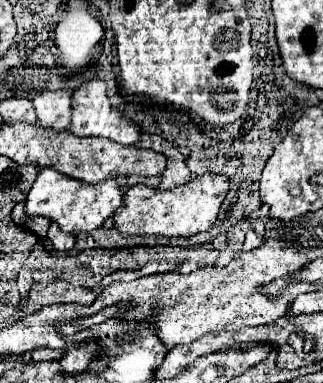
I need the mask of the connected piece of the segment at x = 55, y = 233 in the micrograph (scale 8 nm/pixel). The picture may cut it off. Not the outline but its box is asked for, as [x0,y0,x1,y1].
[48,222,74,252]

